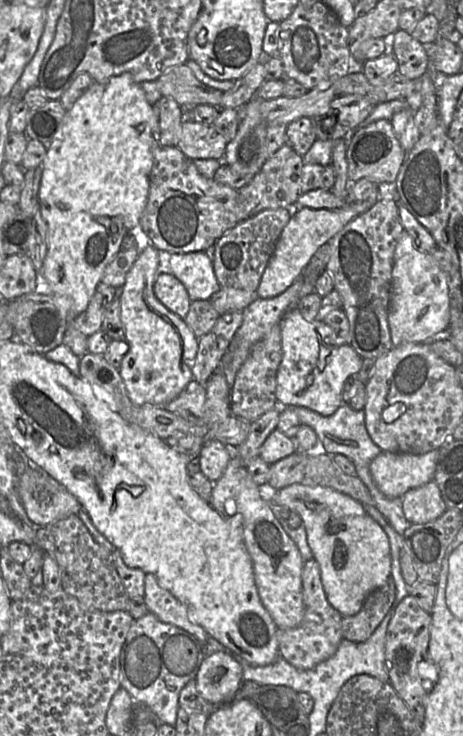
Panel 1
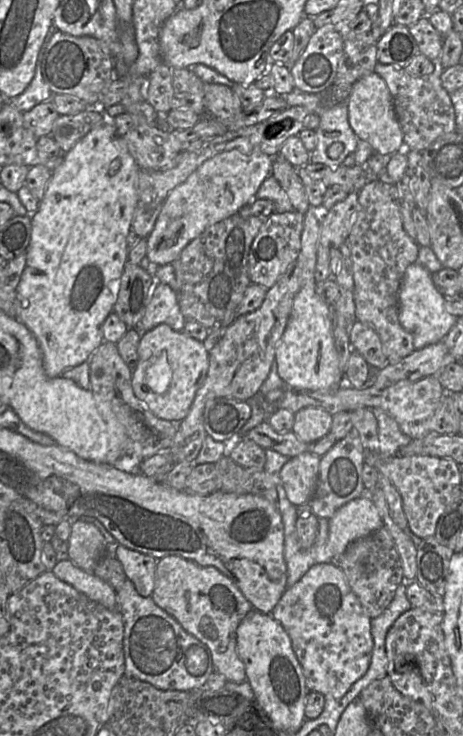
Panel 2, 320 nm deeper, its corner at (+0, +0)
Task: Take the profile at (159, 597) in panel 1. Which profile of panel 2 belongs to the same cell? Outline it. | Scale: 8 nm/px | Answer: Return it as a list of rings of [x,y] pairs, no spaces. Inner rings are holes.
[[[167,556],[157,560],[155,585],[151,598],[157,606],[174,617],[189,634],[204,643],[210,650],[214,671],[223,674],[228,681],[241,683],[247,678],[245,665],[237,653],[237,628],[253,609],[239,588],[213,566],[200,566],[180,556]]]

